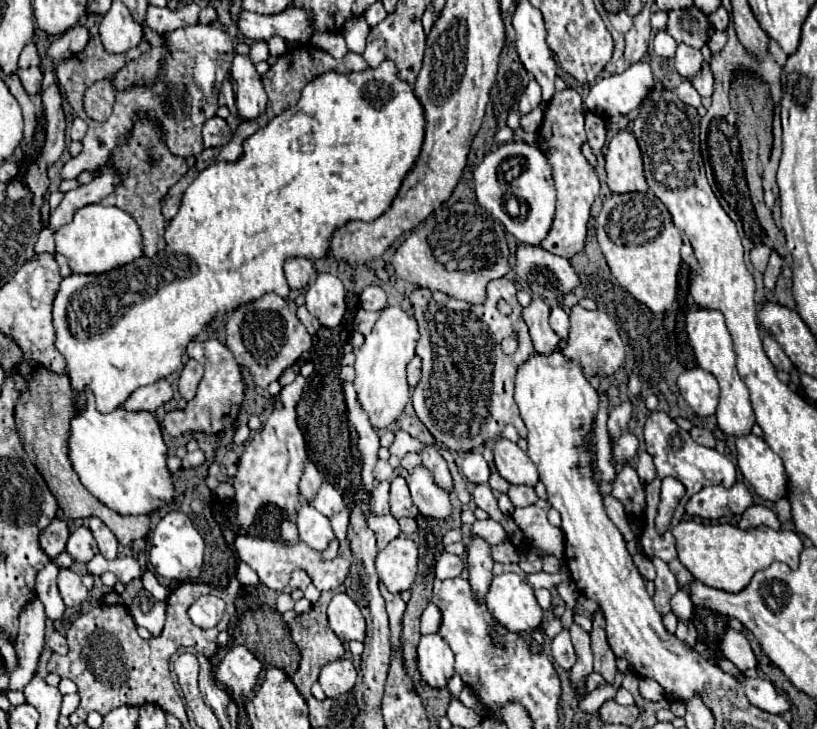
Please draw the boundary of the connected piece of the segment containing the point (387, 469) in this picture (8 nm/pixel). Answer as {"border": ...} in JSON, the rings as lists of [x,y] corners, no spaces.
{"border":[[[379,459],[374,470],[373,475],[379,482],[393,479],[393,468],[390,466],[388,461]]]}

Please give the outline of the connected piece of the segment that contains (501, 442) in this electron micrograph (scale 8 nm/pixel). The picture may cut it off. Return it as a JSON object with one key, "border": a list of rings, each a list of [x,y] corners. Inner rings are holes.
{"border":[[[500,437],[494,443],[494,463],[498,473],[512,485],[530,485],[538,483],[538,469],[530,457],[512,441]]]}

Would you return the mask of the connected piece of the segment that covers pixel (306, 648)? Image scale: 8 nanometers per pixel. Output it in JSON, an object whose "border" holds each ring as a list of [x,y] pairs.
{"border":[[[322,591],[322,597],[312,605],[312,609],[308,613],[300,613],[296,615],[290,623],[288,623],[288,629],[290,629],[290,637],[292,641],[296,643],[296,647],[300,649],[302,653],[302,661],[300,661],[300,669],[292,675],[292,681],[294,685],[298,687],[298,691],[302,693],[304,699],[310,699],[312,693],[310,693],[310,687],[312,683],[318,679],[318,673],[320,669],[330,663],[330,661],[336,661],[344,655],[344,645],[342,641],[334,635],[334,631],[328,627],[328,619],[326,619],[326,607],[332,599],[334,591]]]}

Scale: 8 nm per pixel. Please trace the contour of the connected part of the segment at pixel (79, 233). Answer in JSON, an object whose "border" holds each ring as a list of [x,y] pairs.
{"border":[[[92,203],[76,211],[70,223],[62,225],[56,233],[56,253],[68,259],[72,273],[104,273],[114,267],[126,265],[142,255],[142,235],[136,221],[118,207]]]}

